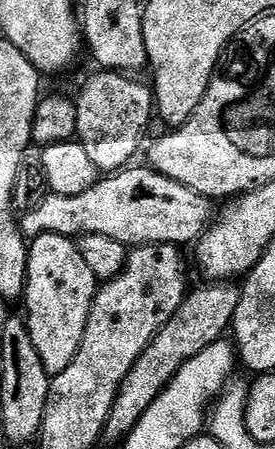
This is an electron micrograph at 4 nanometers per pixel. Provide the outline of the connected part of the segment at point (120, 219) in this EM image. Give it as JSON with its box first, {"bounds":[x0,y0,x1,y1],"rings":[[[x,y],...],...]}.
{"bounds":[20,165,213,247],"rings":[[[132,165],[120,172],[97,180],[96,184],[77,197],[62,197],[50,193],[43,199],[42,205],[25,212],[20,219],[22,234],[33,239],[40,234],[66,236],[74,239],[85,235],[111,237],[129,247],[148,246],[150,244],[170,244],[186,247],[186,244],[197,242],[211,226],[213,204],[204,195],[195,193],[188,186],[174,181],[172,178],[159,174],[151,167]]]}

